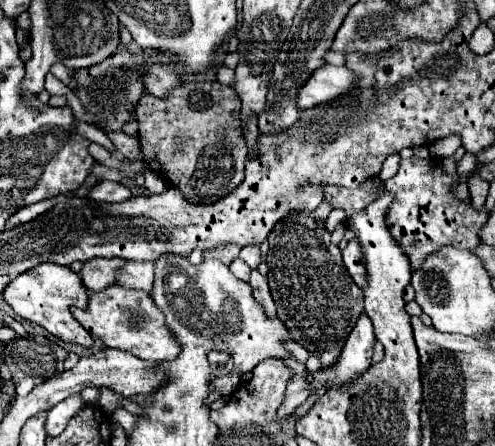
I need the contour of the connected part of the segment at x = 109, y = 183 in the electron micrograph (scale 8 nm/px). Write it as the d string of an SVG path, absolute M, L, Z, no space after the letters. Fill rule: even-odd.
M102 180L100 184L96 184L90 194L88 194L92 200L98 200L98 202L122 202L122 200L128 200L132 196L130 188L126 188L124 184L120 182L114 182L114 180Z

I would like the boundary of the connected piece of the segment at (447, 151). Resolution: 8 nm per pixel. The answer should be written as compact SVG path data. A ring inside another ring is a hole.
M448 136L448 138L440 138L438 142L430 144L430 154L434 158L446 158L446 156L452 156L456 152L456 148L462 144L462 140L458 140L460 136Z

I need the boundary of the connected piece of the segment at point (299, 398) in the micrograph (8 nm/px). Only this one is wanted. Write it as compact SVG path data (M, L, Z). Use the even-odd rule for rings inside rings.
M284 360L284 362L286 362L296 374L294 374L292 382L290 382L288 388L286 388L284 404L282 404L282 408L278 410L278 416L280 416L280 418L286 418L290 412L294 412L302 402L306 402L306 398L308 398L308 394L310 394L310 386L308 386L308 382L306 382L306 378L304 378L304 372L306 372L304 364L294 362L294 360Z

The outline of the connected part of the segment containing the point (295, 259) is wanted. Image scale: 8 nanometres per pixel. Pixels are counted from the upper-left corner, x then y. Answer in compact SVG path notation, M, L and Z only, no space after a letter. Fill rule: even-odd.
M288 216L282 224L276 224L268 242L268 282L278 318L284 320L300 346L316 354L322 366L330 366L340 356L350 330L364 310L364 292L350 280L338 246L330 242L330 232L318 228L312 216Z

